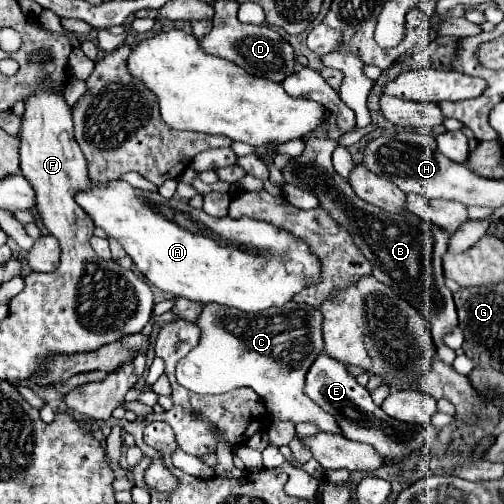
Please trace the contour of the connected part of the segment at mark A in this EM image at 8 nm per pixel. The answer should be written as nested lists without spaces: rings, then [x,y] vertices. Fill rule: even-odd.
[[[125,180],[93,182],[91,188],[75,194],[75,202],[91,216],[97,228],[105,230],[107,238],[117,240],[125,248],[127,256],[153,286],[171,292],[173,296],[189,298],[201,304],[217,302],[243,312],[259,312],[271,306],[283,306],[307,284],[319,278],[319,262],[307,244],[295,240],[289,232],[279,230],[267,222],[251,218],[233,220],[229,216],[213,218],[203,210],[191,208],[185,200],[167,200],[159,192],[133,188]]]

